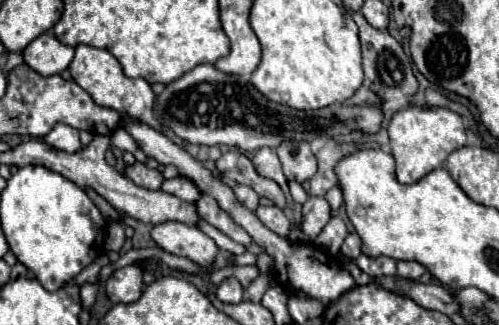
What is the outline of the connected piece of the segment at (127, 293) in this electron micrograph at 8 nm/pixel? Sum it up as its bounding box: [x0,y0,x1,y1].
[106,264,144,302]

